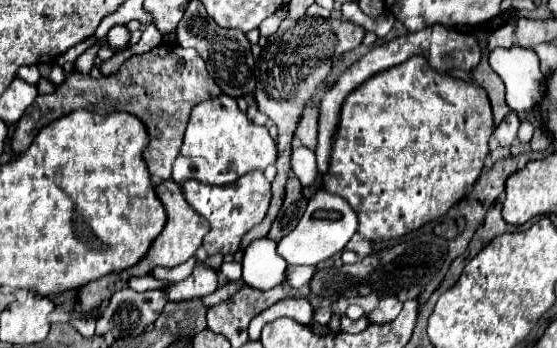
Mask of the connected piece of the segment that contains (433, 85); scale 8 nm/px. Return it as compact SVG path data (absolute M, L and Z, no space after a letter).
M412 56L408 62L386 70L384 74L376 74L376 78L370 78L368 82L364 82L364 86L358 86L344 102L342 112L340 112L340 124L338 124L338 132L336 132L336 140L334 140L334 148L332 148L332 158L330 158L330 168L324 176L324 188L336 196L342 196L350 208L356 212L358 216L358 234L370 242L380 242L380 240L392 240L392 238L400 238L408 232L418 230L420 226L444 216L458 200L462 200L474 186L474 182L478 180L484 160L490 154L488 150L488 140L494 132L494 122L492 122L492 108L490 108L490 100L486 96L486 90L478 84L472 82L464 82L460 78L452 78L446 74L438 74L436 70L432 70L428 66L428 62L424 62L424 58L420 56Z

